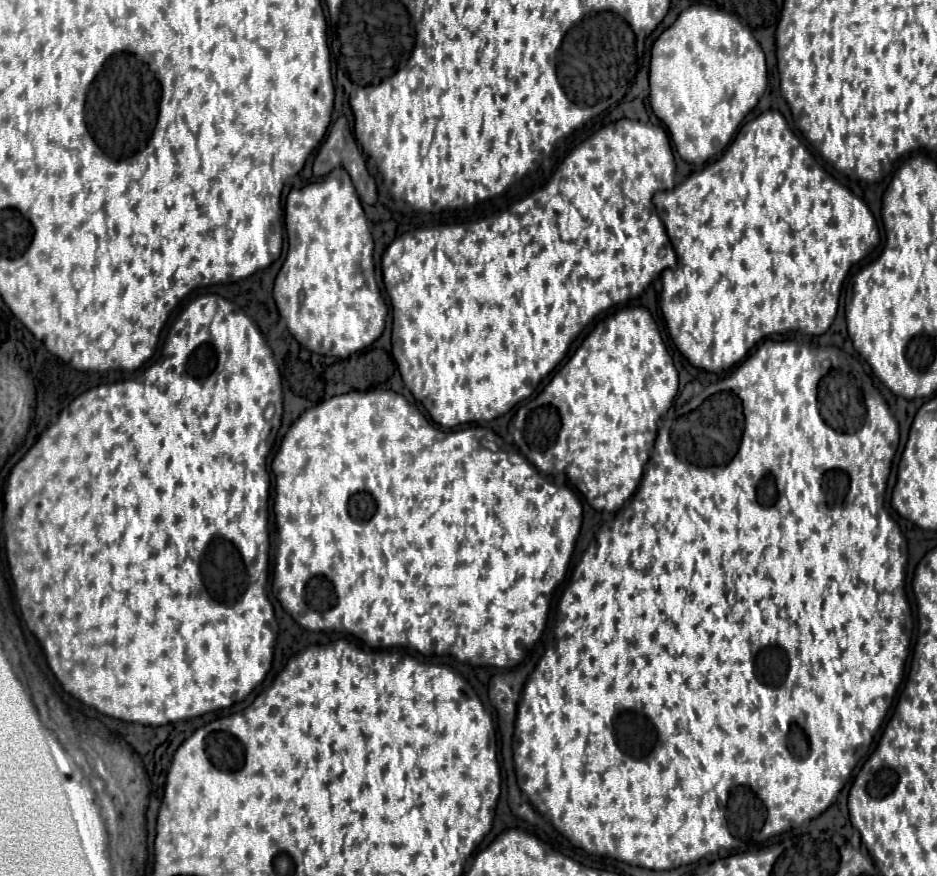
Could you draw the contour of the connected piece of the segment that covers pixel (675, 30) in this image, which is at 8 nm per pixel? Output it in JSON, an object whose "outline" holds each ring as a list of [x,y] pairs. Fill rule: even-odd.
{"outline":[[[693,5],[685,9],[677,17],[677,21],[669,29],[665,29],[653,43],[649,83],[653,113],[669,129],[671,141],[679,157],[691,165],[705,165],[725,151],[725,147],[735,137],[741,121],[753,111],[753,107],[761,99],[767,87],[765,55],[751,29],[741,25],[739,19],[713,7]]]}

